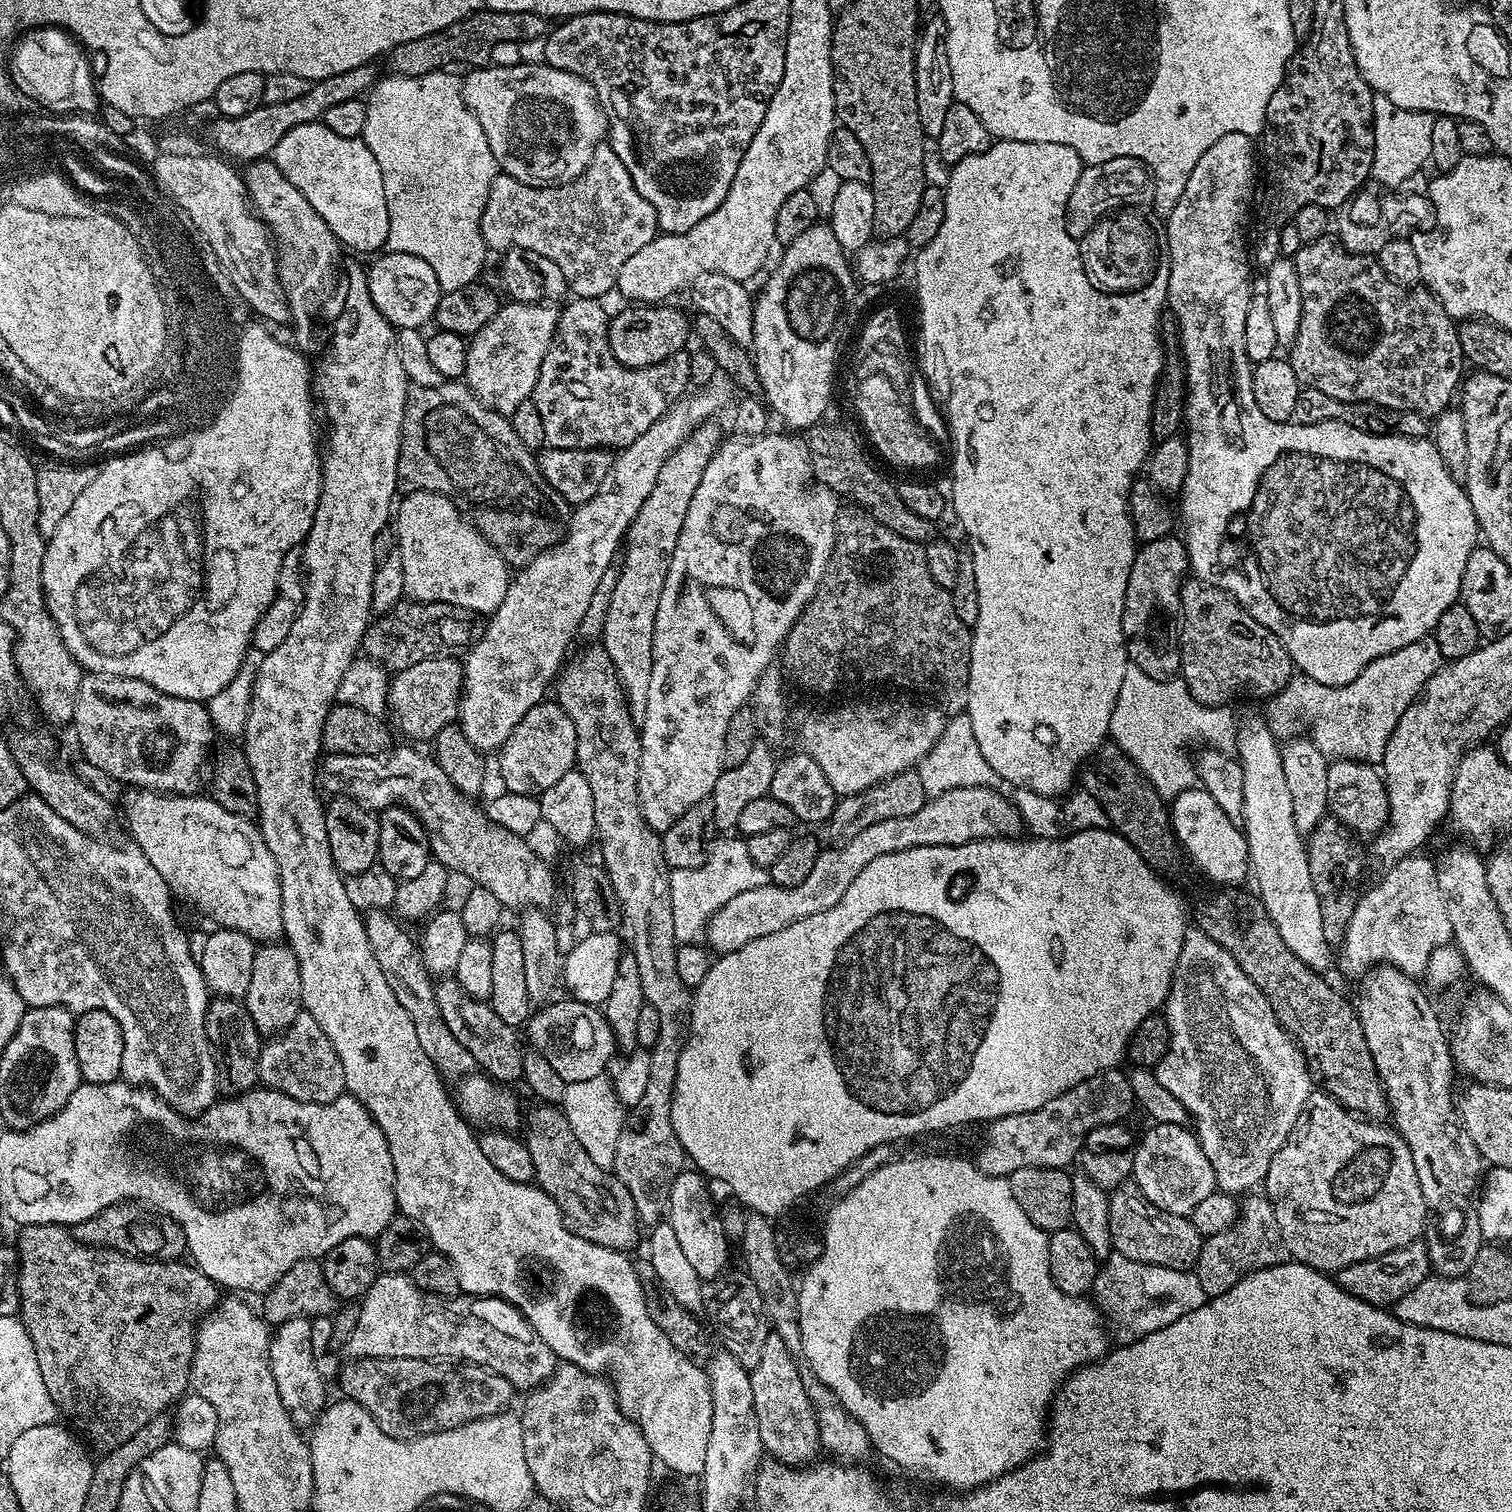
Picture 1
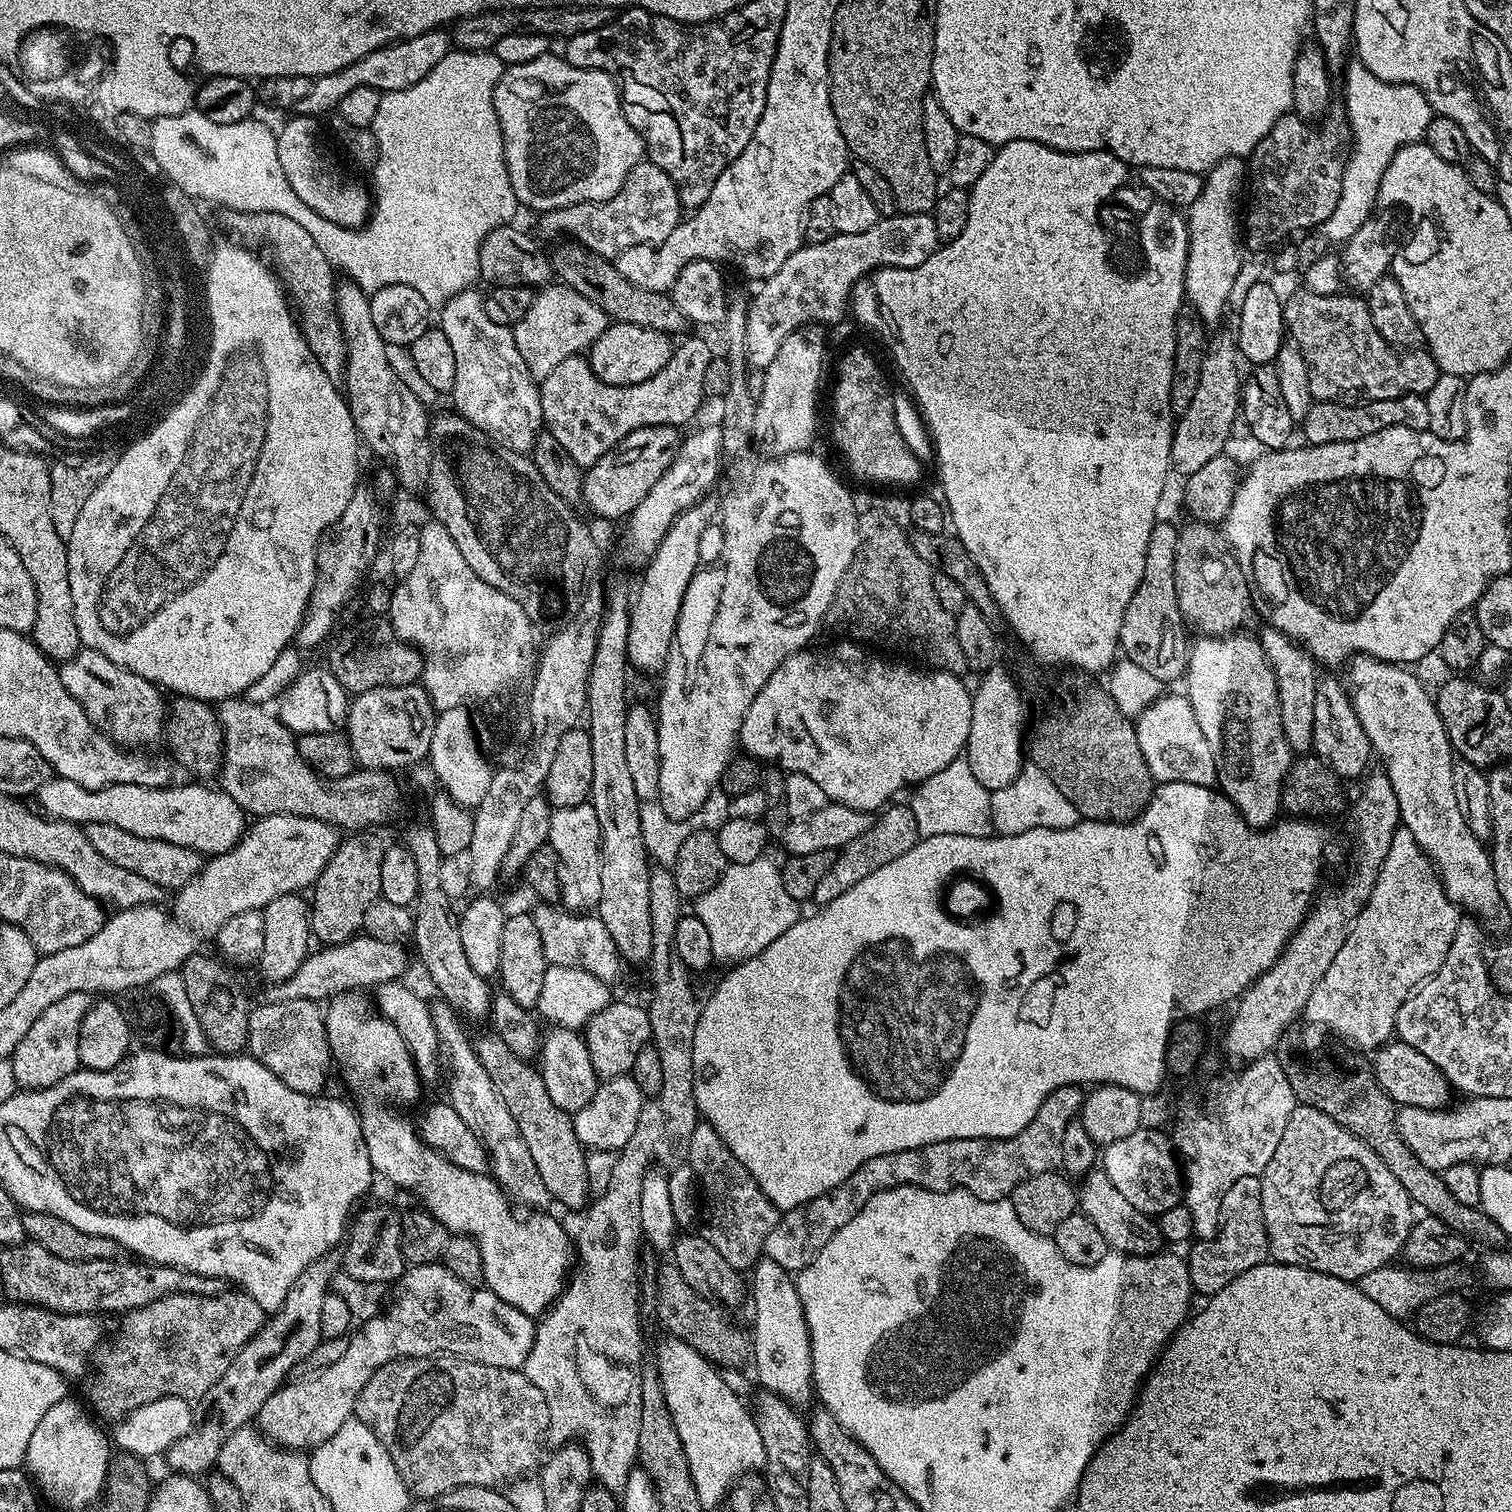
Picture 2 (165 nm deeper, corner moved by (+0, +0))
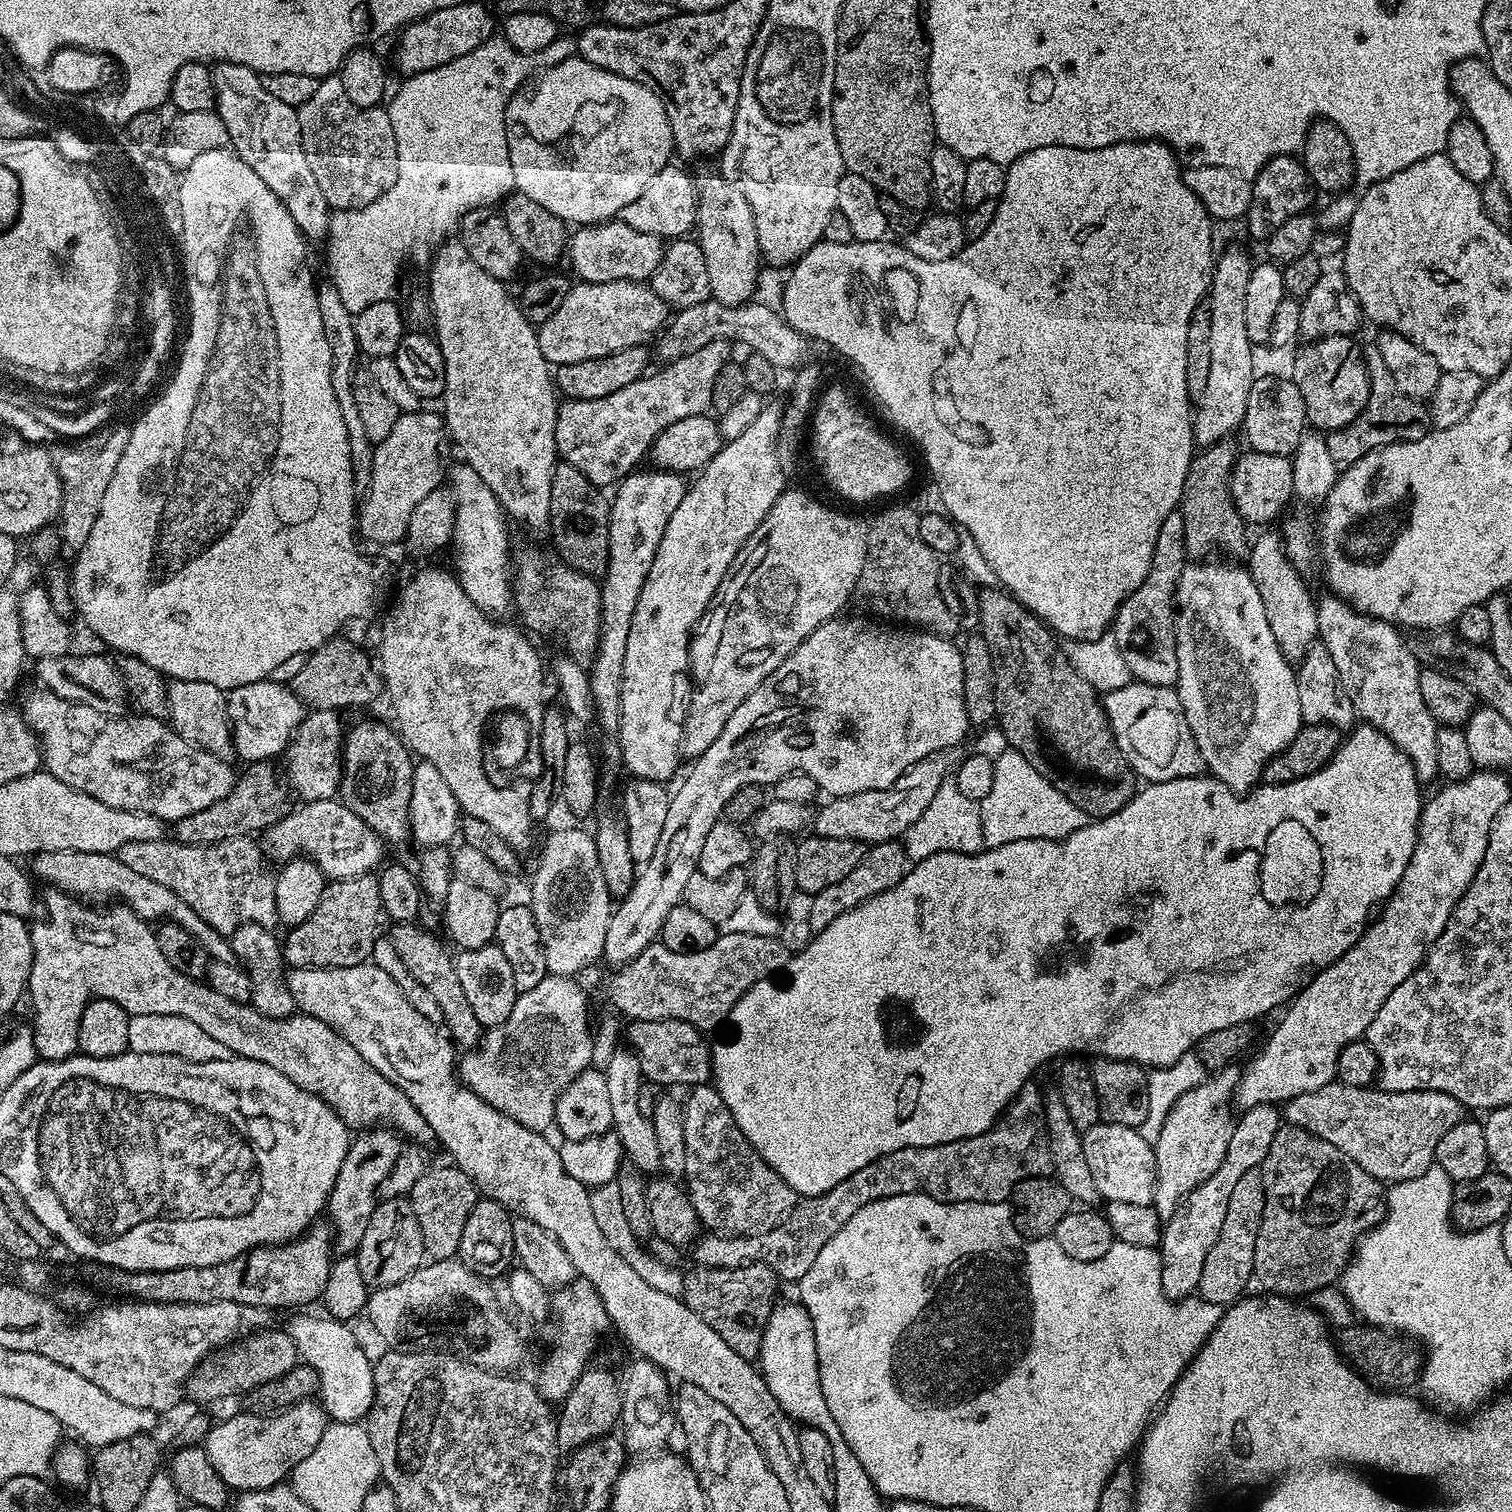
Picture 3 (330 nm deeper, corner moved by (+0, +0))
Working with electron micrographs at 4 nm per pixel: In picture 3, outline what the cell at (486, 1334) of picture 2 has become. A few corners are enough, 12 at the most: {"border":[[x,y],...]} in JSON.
{"border":[[312,1398],[241,1410],[202,1447],[229,1490],[285,1483],[330,1417]]}

